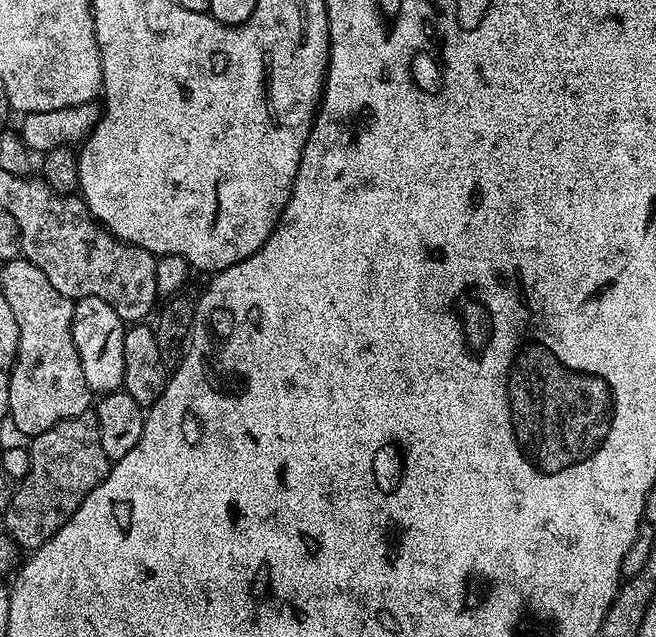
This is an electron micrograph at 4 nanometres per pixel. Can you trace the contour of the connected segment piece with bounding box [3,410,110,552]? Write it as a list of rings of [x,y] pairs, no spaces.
[[[90,410],[72,419],[63,420],[50,430],[33,437],[28,449],[31,454],[31,469],[26,478],[17,483],[11,502],[5,505],[3,512],[5,512],[5,533],[15,541],[19,549],[33,552],[43,546],[66,524],[89,493],[105,479],[108,475],[110,461],[102,448],[96,415]]]

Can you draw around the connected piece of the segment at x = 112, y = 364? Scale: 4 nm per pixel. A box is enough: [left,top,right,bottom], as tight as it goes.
[72,298,126,394]

